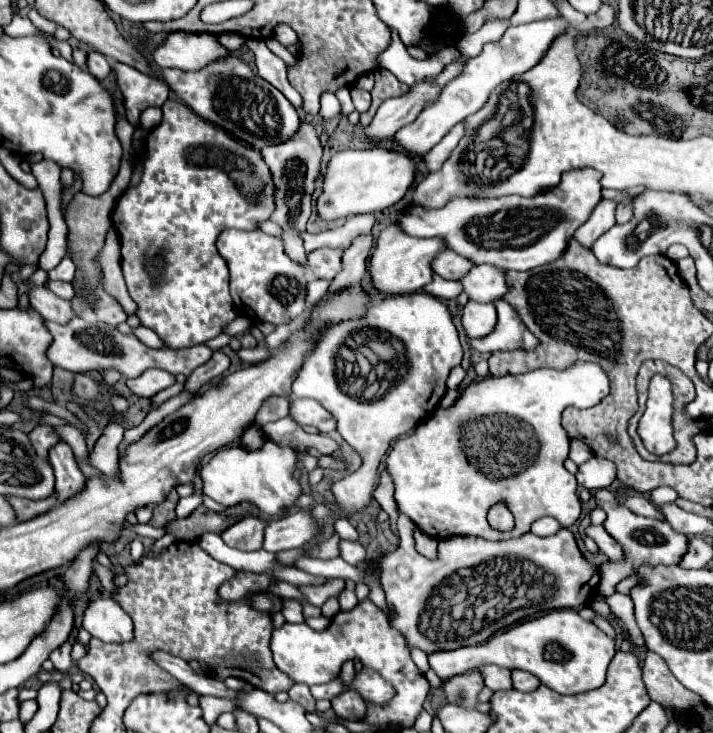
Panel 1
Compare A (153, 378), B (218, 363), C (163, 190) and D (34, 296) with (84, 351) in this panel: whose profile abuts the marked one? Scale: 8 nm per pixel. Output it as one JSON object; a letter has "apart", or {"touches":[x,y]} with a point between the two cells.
{"A":{"touches":[148,369]},"B":{"touches":[200,365]},"C":{"touches":[185,347]},"D":{"touches":[59,323]}}

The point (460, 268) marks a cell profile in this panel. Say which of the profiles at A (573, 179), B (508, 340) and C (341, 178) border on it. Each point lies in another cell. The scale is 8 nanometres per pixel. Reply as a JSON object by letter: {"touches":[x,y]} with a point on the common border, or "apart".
{"A":{"touches":[461,255]},"B":"apart","C":"apart"}

